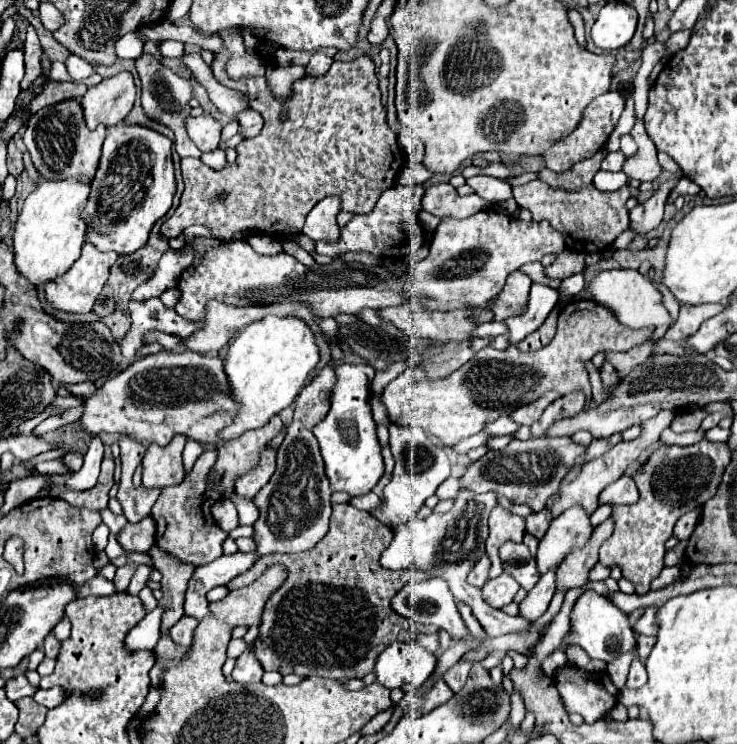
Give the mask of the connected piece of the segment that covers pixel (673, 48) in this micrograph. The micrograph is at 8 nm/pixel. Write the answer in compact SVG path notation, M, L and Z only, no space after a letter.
M691 30L673 32L673 34L671 34L671 38L665 42L665 48L669 50L669 56L673 56L673 54L675 54L675 52L679 52L679 50L683 50L683 48L687 46L689 38L691 38Z

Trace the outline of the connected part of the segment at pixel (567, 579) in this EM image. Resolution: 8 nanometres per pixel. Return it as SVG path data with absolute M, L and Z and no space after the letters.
M607 518L601 526L593 530L589 542L581 550L575 550L565 558L565 562L557 570L557 590L571 590L587 584L587 576L597 564L597 552L601 544L611 536L611 532L613 520Z

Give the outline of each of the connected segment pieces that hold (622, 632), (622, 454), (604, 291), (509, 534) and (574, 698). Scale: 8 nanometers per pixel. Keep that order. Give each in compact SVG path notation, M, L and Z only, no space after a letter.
M585 590L579 596L579 600L575 602L575 606L571 610L569 620L571 620L569 632L565 636L563 646L565 648L567 646L579 646L589 654L589 658L611 662L615 656L629 652L635 646L635 634L631 630L627 614L617 610L617 606L609 598L605 598L593 590Z
M663 410L663 412L659 412L655 418L651 418L651 420L647 420L647 422L641 424L641 426L643 426L643 434L641 434L637 440L633 440L633 442L619 442L619 444L613 446L607 454L603 454L601 458L595 458L595 460L591 460L591 462L585 462L583 468L581 468L581 472L579 472L579 476L577 476L573 482L561 486L561 490L559 490L553 506L549 508L549 512L553 514L553 518L557 518L561 512L565 512L569 506L575 506L575 504L581 506L581 508L591 516L593 510L599 506L599 504L597 504L597 498L599 498L601 490L605 490L605 486L609 486L611 482L615 482L617 478L621 478L623 472L625 472L625 468L627 468L633 460L637 460L637 456L639 456L647 446L659 444L659 434L661 434L661 430L667 428L673 418L675 418L675 412Z
M607 270L593 278L587 286L593 294L593 300L611 308L621 324L629 328L643 328L643 326L667 326L671 324L671 316L661 304L661 292L651 284L651 280L637 270Z
M495 506L489 516L489 538L487 538L487 556L491 558L489 578L497 578L503 572L499 560L499 546L507 540L521 542L525 532L525 518L511 514L509 510Z
M565 664L553 678L567 712L577 712L587 724L601 720L617 704L619 690L607 672L585 672Z

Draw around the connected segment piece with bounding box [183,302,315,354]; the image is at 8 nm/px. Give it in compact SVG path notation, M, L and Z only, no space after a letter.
M209 302L209 306L205 306L207 314L205 314L205 320L203 320L203 328L193 332L191 336L183 338L183 348L185 350L191 350L191 352L199 352L199 354L217 354L235 334L239 334L245 326L253 324L253 322L259 322L261 318L265 316L295 316L295 318L301 318L305 320L309 326L315 326L313 320L315 316L303 306L303 304L289 304L289 306L277 306L277 304L271 304L271 306L227 306L227 304L221 304L221 302Z

